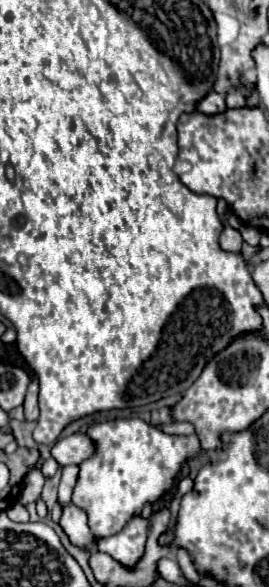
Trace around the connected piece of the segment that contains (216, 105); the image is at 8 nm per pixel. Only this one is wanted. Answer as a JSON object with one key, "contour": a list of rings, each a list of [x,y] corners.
{"contour":[[[210,92],[210,94],[198,104],[198,110],[200,110],[202,114],[206,114],[206,116],[218,116],[218,114],[226,112],[226,102],[222,100],[220,94]]]}

